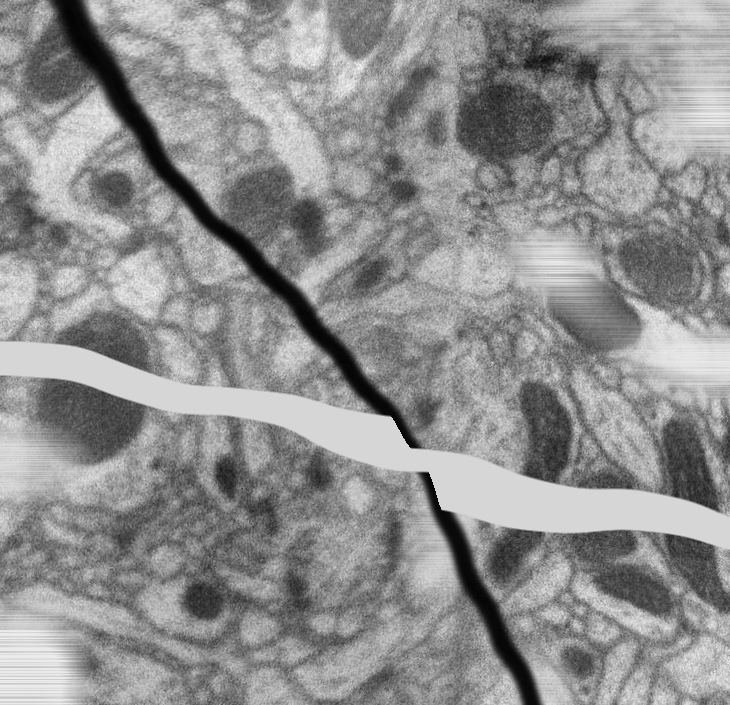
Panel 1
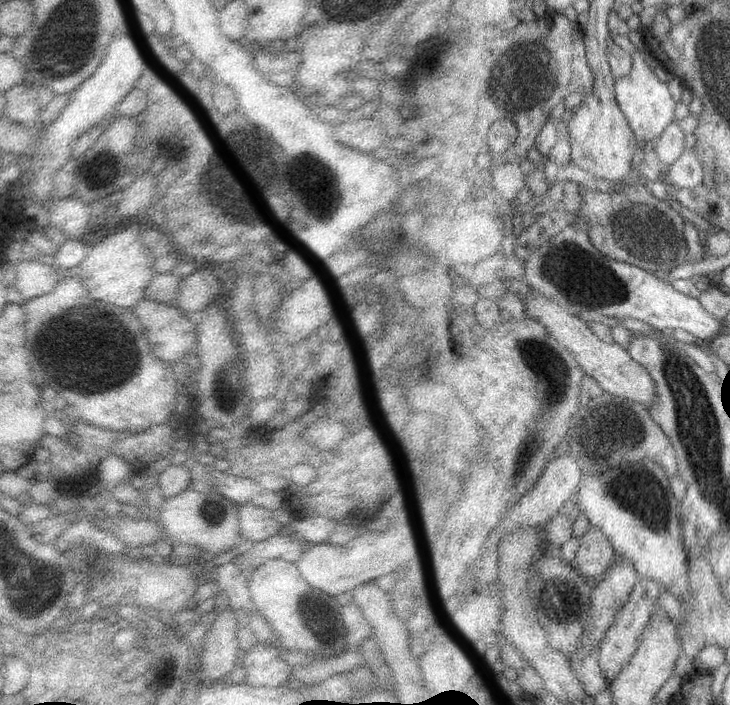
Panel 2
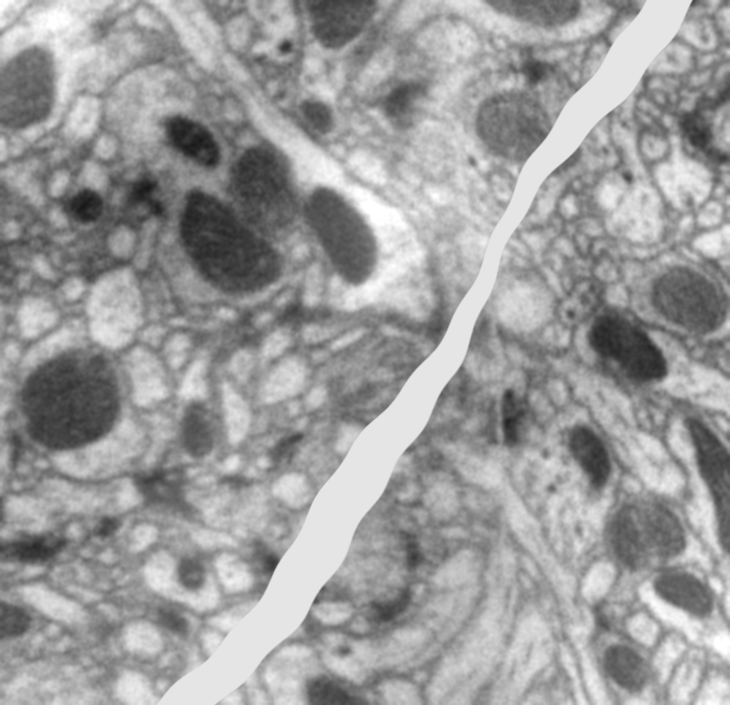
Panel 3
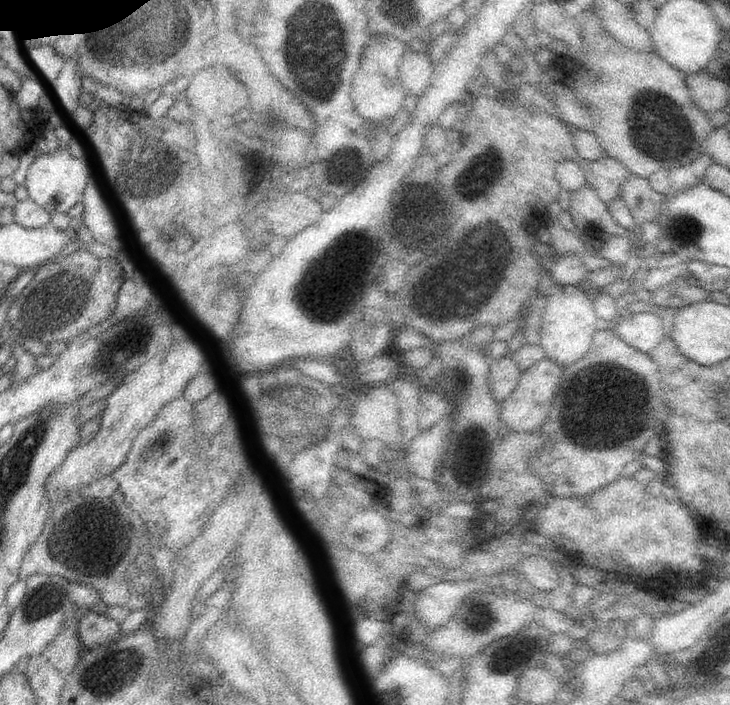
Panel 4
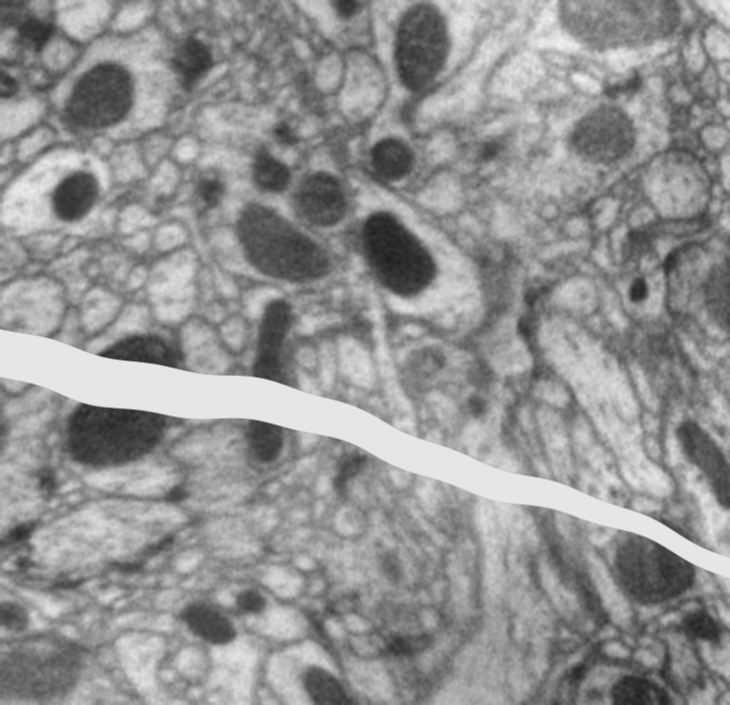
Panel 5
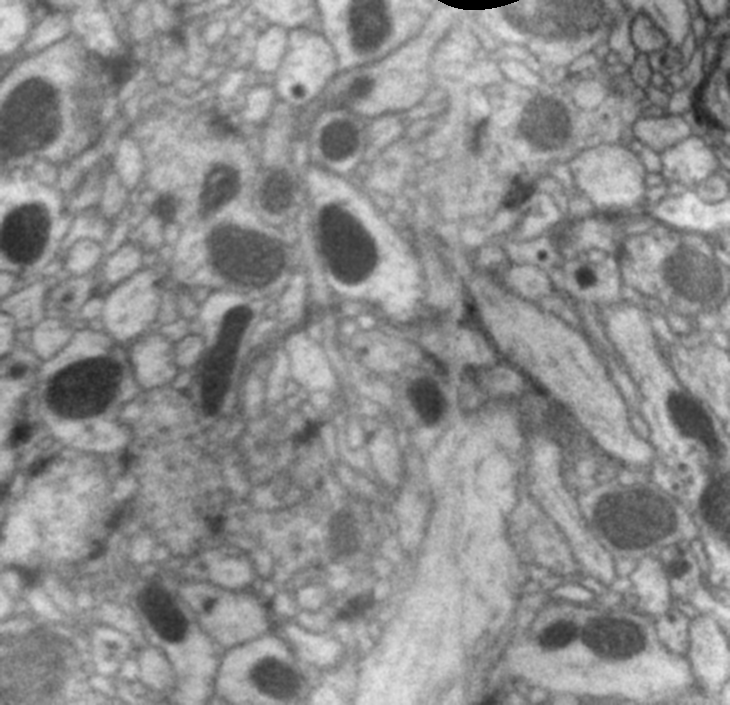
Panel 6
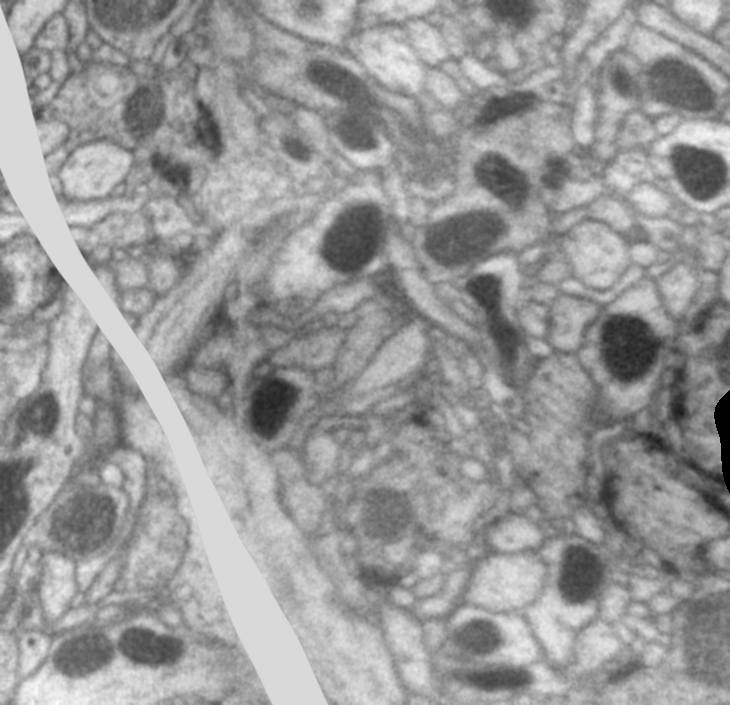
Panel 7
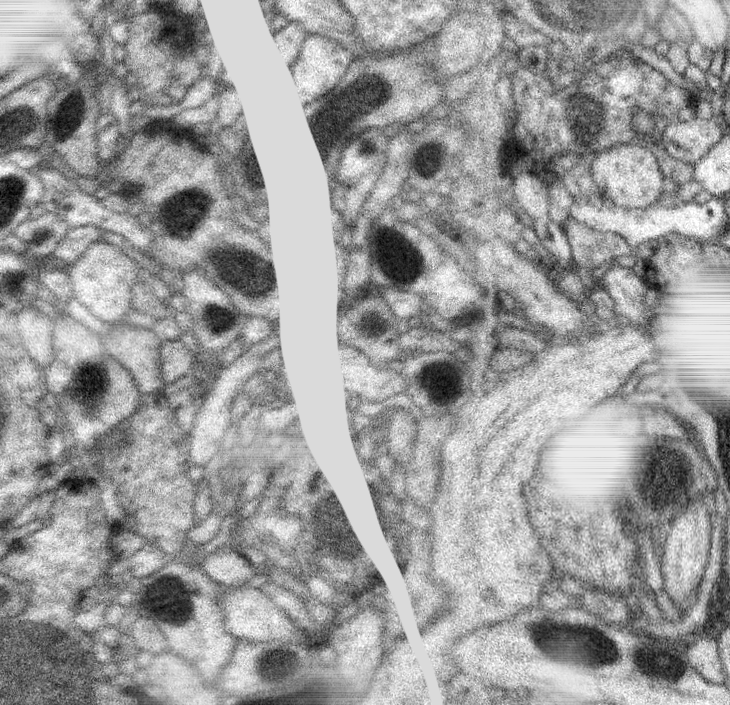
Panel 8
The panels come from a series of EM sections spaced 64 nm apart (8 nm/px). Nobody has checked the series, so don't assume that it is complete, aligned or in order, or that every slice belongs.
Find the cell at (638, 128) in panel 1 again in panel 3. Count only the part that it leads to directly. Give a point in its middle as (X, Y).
(688, 183)

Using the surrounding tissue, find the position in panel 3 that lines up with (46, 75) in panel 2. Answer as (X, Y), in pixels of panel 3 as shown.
(12, 122)

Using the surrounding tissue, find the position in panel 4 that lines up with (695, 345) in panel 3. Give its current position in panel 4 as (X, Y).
(45, 352)

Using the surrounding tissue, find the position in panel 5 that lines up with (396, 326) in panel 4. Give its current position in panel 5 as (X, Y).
(336, 286)

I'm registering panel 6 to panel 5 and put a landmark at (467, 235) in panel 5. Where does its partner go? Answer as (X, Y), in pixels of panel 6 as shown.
(403, 218)

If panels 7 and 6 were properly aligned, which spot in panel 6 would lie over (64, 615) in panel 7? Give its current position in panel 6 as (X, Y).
(645, 599)

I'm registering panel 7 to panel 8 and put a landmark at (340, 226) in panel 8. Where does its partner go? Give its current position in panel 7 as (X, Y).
(411, 209)

